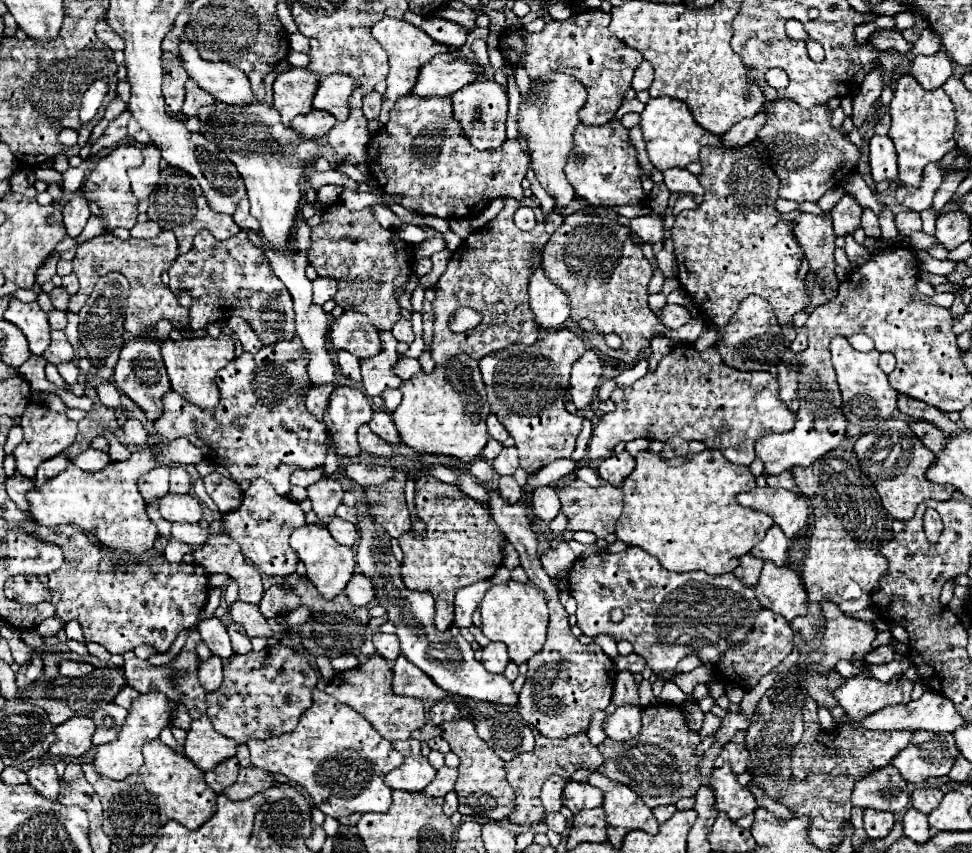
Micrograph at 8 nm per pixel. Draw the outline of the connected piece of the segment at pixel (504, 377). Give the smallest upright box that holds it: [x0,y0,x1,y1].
[480,328,586,472]

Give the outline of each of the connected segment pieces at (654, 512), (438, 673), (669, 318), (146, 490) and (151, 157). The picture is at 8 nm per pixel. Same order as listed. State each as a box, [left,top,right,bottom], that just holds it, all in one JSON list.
[[616,450,774,574],[356,502,518,704],[662,304,692,330],[138,466,170,504],[128,144,160,202]]

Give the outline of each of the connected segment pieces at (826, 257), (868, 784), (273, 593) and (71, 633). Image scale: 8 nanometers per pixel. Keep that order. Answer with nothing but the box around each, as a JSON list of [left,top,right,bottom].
[[794,214,840,314],[852,766,910,812],[258,580,300,618],[65,620,86,643]]

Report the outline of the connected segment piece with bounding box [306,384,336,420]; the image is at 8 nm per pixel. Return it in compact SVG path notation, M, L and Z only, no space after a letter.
M332 384L332 388L312 388L308 390L308 396L306 396L306 408L308 412L312 412L318 420L322 420L324 412L326 412L326 406L328 406L328 396L330 392L334 390L336 384Z

